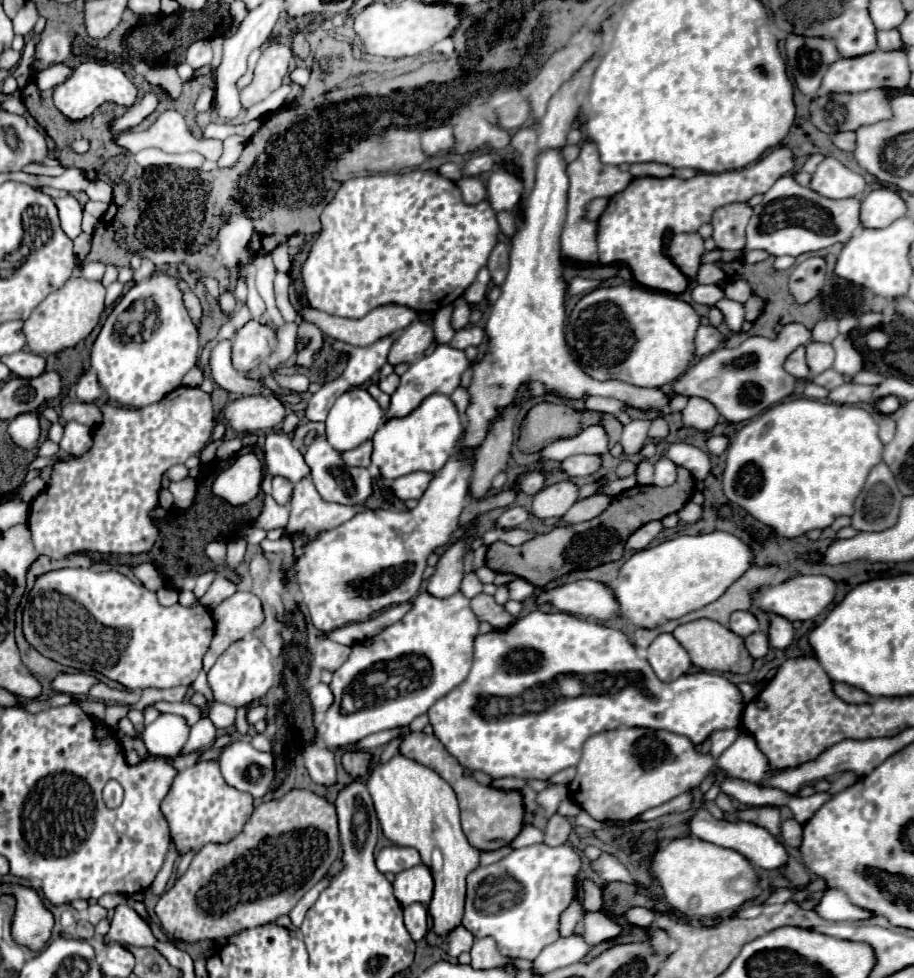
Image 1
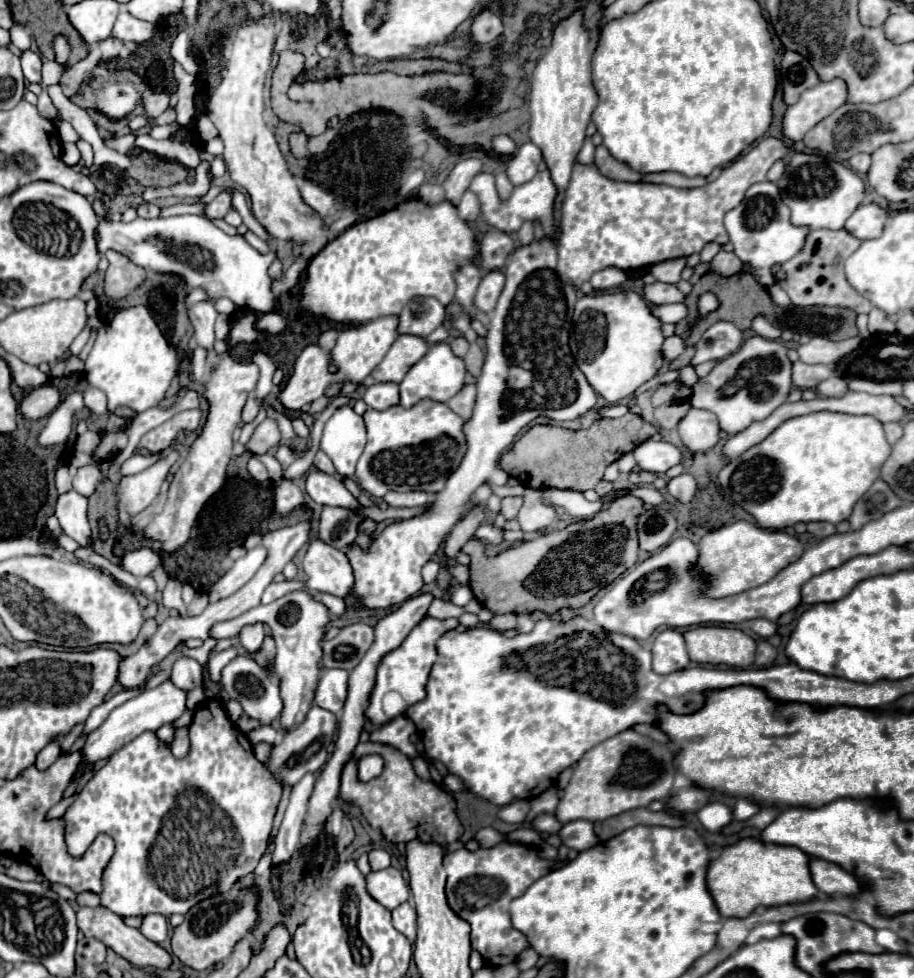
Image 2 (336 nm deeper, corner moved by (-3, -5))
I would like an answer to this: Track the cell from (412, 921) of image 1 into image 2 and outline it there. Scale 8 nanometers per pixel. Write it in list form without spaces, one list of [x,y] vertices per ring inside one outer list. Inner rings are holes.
[[[405,902],[399,908],[395,908],[391,914],[393,914],[395,928],[401,934],[405,934],[411,942],[415,942],[415,936],[417,936],[417,912],[415,912],[415,908],[409,902]]]

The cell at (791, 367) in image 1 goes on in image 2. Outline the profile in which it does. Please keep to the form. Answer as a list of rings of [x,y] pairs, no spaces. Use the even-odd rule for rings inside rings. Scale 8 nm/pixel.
[[[835,376],[835,378],[827,378],[827,380],[819,382],[815,390],[817,390],[821,396],[843,396],[843,394],[847,392],[847,384],[845,384],[843,378]]]

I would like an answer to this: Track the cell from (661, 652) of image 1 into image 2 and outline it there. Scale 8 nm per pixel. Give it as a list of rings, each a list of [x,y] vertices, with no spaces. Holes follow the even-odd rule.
[[[663,630],[655,638],[651,652],[653,652],[653,670],[657,674],[671,674],[683,670],[691,662],[685,650],[683,634],[677,630]]]

